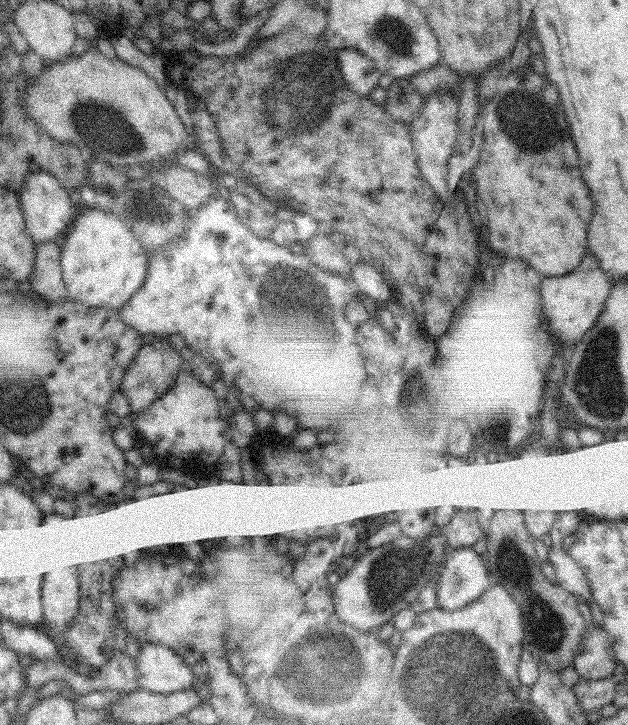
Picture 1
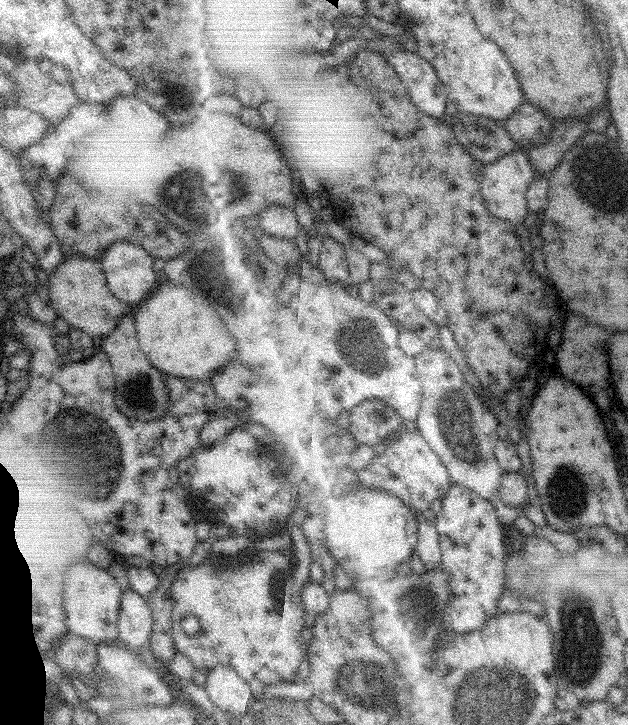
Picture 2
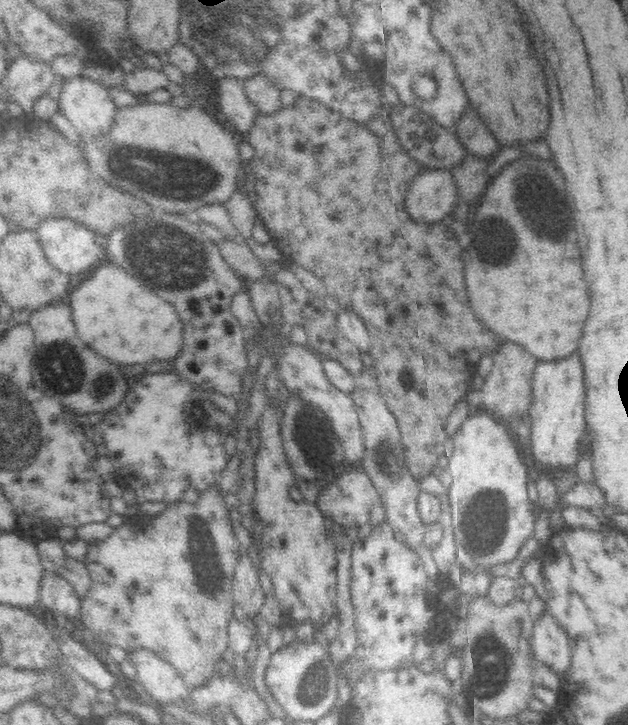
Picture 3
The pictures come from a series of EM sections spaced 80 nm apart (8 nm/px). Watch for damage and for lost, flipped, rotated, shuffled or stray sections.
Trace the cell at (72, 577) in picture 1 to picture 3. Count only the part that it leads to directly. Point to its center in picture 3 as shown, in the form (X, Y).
(57, 595)

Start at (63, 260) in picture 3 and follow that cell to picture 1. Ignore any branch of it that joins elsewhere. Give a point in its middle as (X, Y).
(47, 211)

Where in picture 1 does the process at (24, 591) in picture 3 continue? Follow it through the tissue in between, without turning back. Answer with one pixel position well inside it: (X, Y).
(12, 522)

